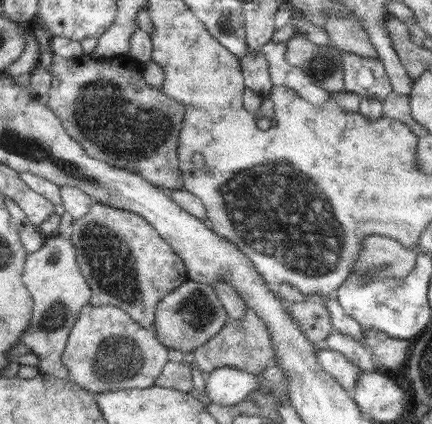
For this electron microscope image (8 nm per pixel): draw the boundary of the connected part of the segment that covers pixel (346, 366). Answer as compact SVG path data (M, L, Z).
M315 349L315 359L329 373L348 395L354 397L355 382L361 374L361 369L349 361L345 355L335 350Z

